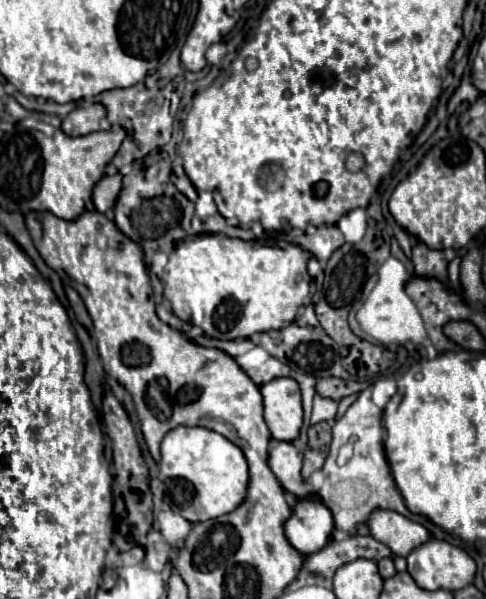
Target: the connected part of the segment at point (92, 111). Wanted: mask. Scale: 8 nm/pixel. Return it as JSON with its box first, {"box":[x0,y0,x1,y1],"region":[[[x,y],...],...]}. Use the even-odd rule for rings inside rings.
{"box":[62,104,106,136],"region":[[[90,104],[86,108],[76,108],[72,110],[64,122],[62,122],[62,130],[68,136],[84,136],[90,132],[100,130],[100,120],[106,116],[106,108],[102,104]]]}

